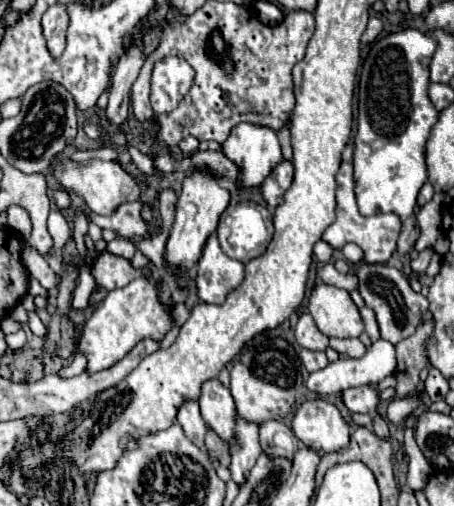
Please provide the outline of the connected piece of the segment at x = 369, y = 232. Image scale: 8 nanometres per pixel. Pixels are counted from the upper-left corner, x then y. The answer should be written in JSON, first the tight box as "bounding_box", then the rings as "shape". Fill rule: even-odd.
{"bounding_box":[322,162,402,264],"shape":[[[342,162],[338,176],[338,192],[336,192],[336,220],[328,226],[328,230],[324,232],[322,240],[326,240],[334,250],[340,250],[344,244],[354,242],[364,250],[364,260],[368,264],[384,264],[390,260],[390,256],[396,250],[396,242],[402,230],[402,220],[396,214],[376,214],[376,216],[360,216],[358,206],[356,206],[356,198],[354,198],[354,178],[352,178],[352,164],[350,162]]]}

